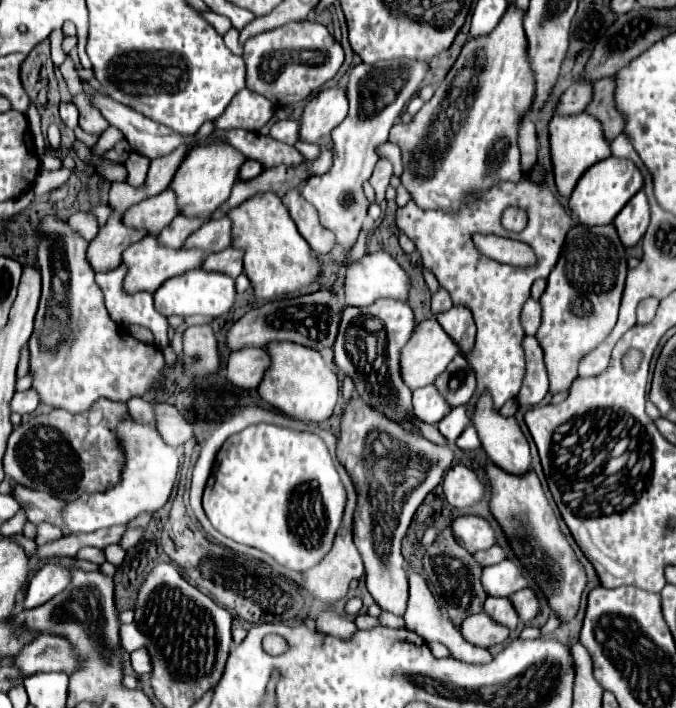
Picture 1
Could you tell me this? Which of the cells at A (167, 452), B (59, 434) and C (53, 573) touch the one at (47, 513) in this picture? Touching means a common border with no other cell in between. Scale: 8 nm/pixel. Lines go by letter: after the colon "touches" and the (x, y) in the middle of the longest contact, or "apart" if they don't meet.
A: touches (63, 520)
B: touches (39, 490)
C: apart

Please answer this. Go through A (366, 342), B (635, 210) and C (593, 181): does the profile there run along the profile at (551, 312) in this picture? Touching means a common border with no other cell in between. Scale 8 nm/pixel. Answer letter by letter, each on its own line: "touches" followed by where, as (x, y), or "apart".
A: apart
B: touches (618, 235)
C: touches (595, 225)

